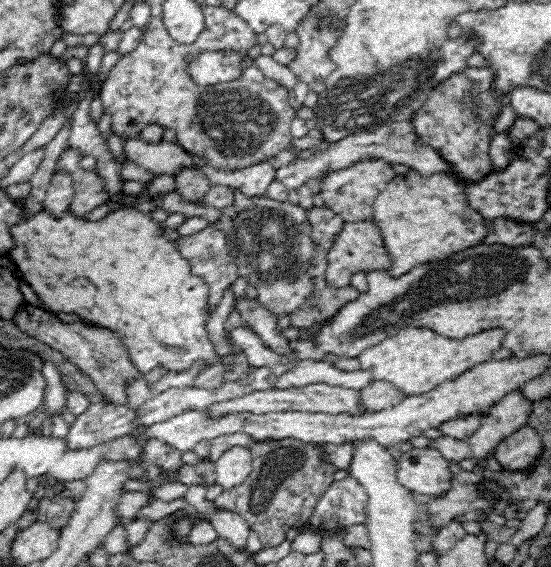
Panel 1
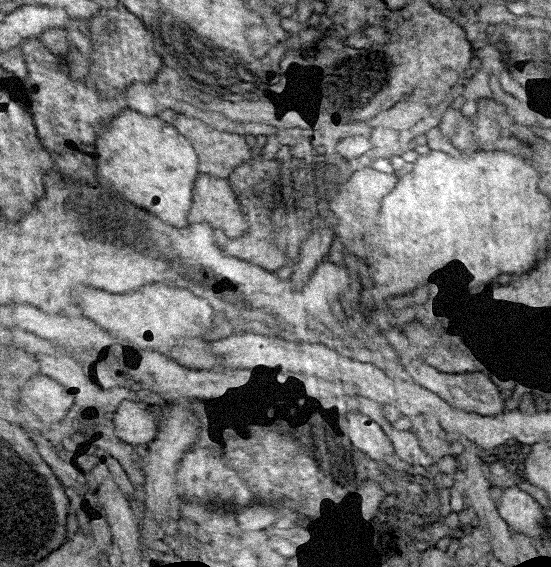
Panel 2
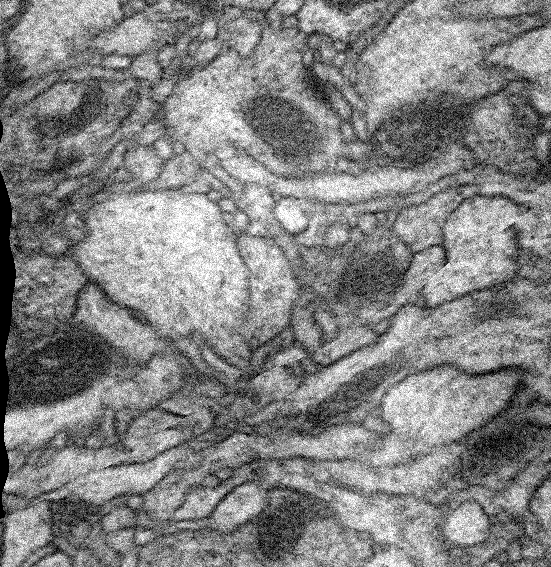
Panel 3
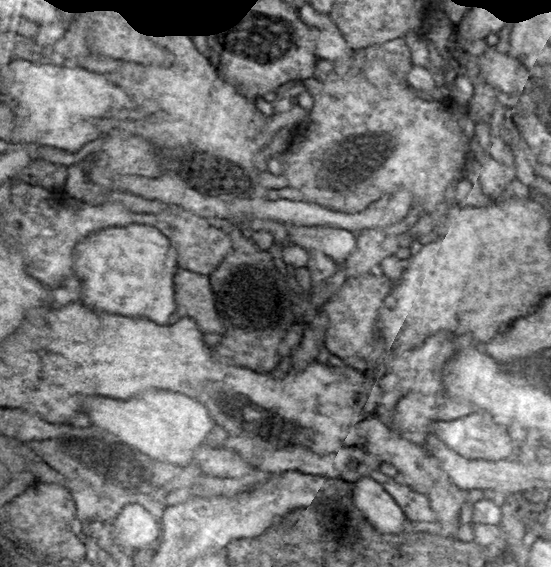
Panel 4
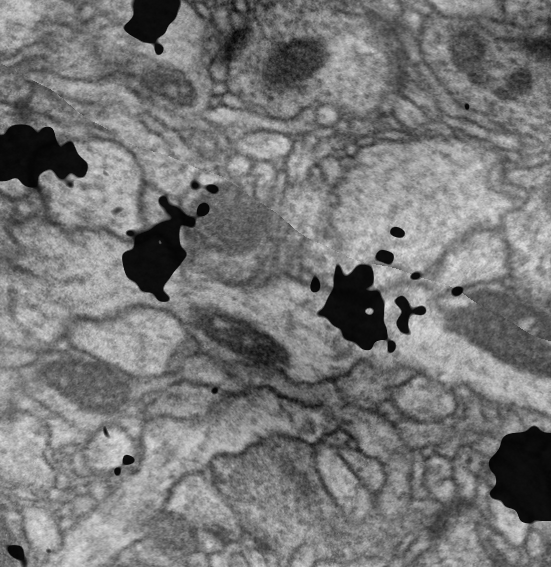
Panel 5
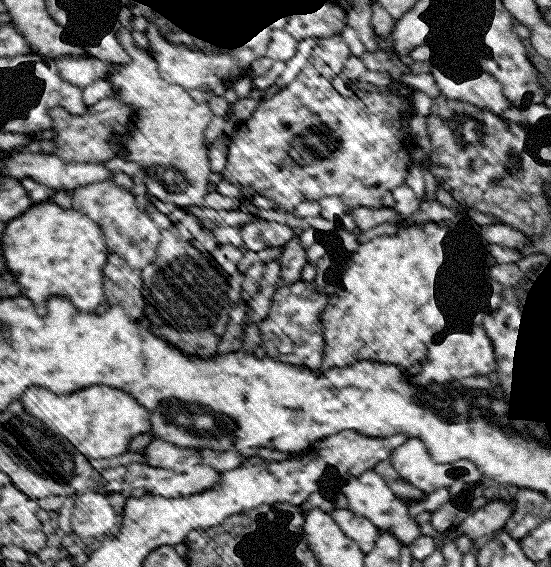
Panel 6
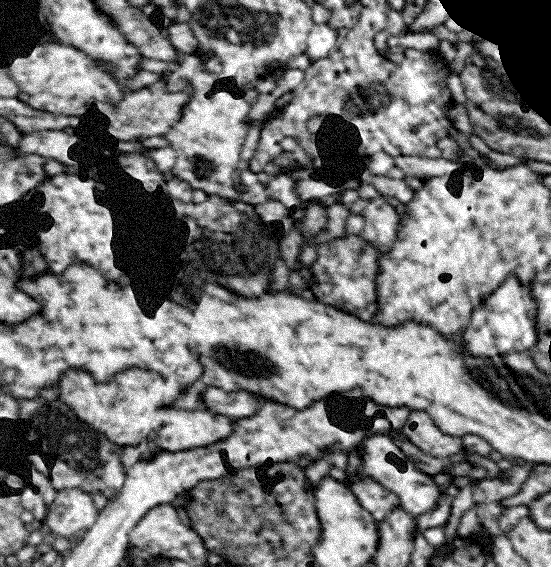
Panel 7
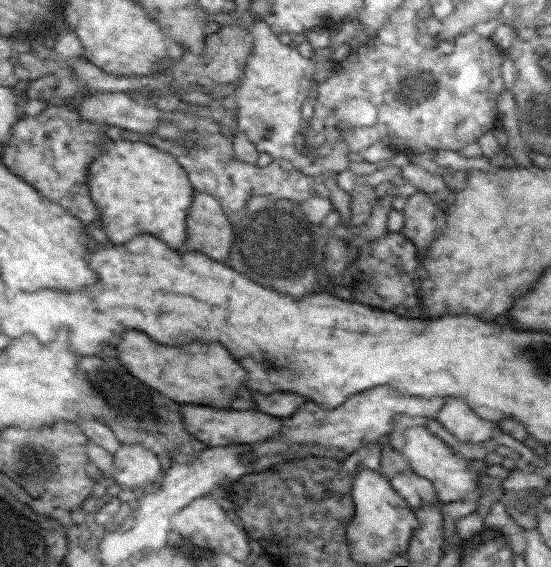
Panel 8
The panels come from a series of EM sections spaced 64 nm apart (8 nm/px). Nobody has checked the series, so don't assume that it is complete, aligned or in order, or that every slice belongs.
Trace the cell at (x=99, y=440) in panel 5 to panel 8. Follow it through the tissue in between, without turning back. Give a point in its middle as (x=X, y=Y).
(x=134, y=466)

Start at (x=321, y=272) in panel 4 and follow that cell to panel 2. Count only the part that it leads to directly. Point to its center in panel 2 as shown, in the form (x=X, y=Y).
(x=327, y=138)

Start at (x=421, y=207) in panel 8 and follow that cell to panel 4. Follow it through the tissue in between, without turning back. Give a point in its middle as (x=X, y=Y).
(x=391, y=267)

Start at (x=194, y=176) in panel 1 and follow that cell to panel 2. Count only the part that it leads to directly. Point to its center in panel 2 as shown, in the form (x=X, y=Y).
(x=386, y=138)

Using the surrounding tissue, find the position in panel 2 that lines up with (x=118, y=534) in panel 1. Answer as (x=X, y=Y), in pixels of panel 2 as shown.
(x=454, y=495)

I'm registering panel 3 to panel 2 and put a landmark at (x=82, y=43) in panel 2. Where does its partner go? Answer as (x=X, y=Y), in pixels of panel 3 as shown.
(x=547, y=141)

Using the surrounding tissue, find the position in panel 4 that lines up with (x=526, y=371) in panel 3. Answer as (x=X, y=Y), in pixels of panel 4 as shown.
(x=71, y=396)

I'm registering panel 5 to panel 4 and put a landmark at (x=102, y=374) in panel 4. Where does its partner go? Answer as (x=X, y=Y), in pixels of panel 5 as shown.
(x=74, y=292)

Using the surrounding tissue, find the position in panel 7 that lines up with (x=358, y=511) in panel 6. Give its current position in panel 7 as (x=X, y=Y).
(x=369, y=476)

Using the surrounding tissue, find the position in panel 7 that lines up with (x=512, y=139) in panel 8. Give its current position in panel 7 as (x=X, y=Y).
(x=468, y=142)

